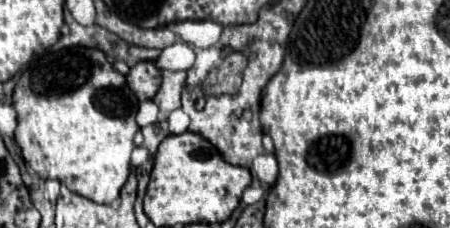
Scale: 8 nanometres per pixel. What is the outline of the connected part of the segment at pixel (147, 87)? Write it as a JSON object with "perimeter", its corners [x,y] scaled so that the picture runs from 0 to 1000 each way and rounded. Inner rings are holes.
{"perimeter":[[[309,272],[282,333],[282,368],[309,439],[336,439],[353,395],[353,360],[358,307],[344,289],[344,272]]]}

